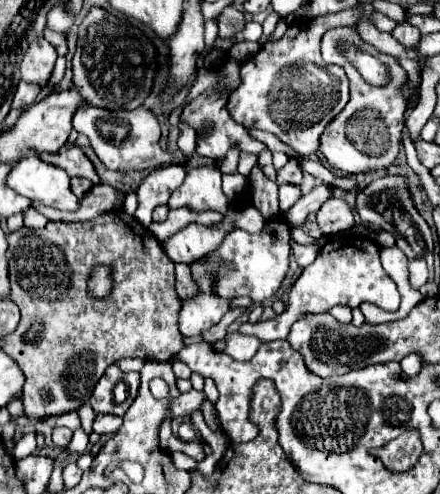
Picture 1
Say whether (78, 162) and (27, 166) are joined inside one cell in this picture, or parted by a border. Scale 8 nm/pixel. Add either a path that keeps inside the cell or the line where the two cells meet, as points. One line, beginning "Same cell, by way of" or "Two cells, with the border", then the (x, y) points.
Two cells, with the border (36, 155), (40, 156), (42, 161), (50, 165), (61, 167), (71, 178)

